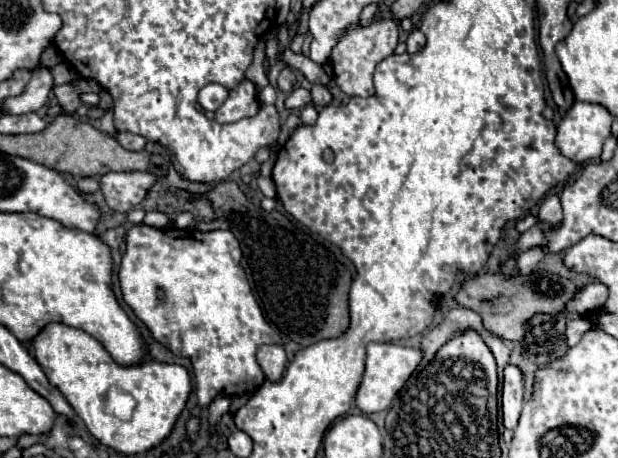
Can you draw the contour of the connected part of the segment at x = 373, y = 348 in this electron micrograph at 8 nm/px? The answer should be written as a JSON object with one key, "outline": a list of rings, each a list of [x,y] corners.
{"outline":[[[369,343],[367,345],[367,359],[365,359],[365,373],[355,393],[355,405],[363,415],[379,413],[389,407],[393,397],[399,393],[399,389],[405,385],[405,381],[411,377],[411,373],[417,369],[419,361],[423,359],[423,353],[413,347],[393,345],[393,343]]]}

